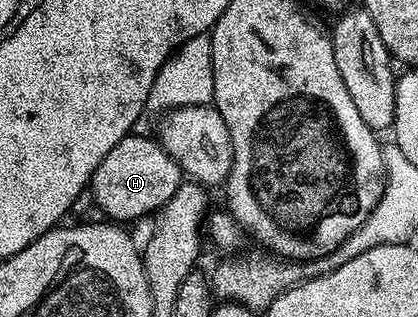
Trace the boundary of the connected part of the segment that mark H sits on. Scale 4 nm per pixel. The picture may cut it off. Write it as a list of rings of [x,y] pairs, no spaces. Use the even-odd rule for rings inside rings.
[[[129,135],[118,143],[114,143],[114,148],[104,156],[102,163],[98,163],[98,171],[94,171],[90,182],[90,194],[92,193],[93,199],[96,200],[97,207],[105,213],[101,214],[116,223],[136,221],[139,217],[146,216],[147,213],[155,214],[171,199],[174,191],[178,191],[178,187],[182,183],[180,164],[161,147],[159,140],[152,138],[151,141],[148,137],[136,136]]]

